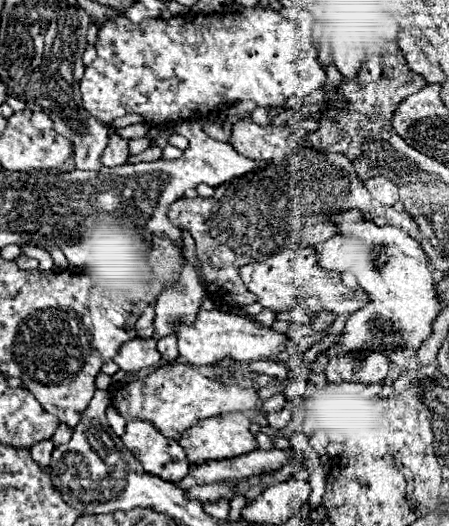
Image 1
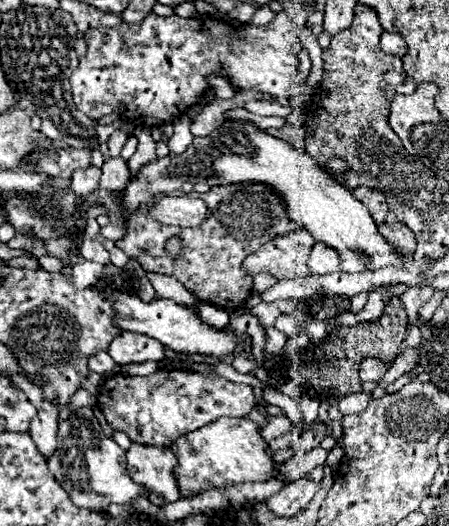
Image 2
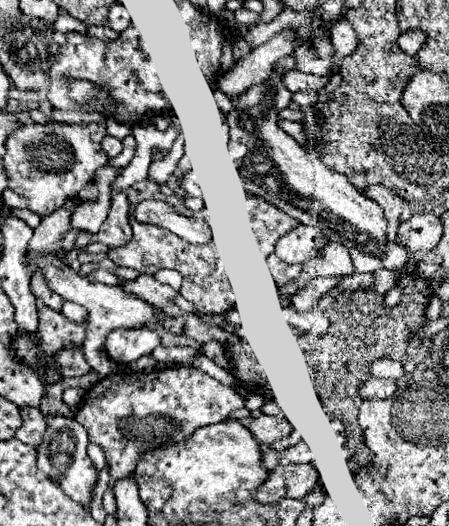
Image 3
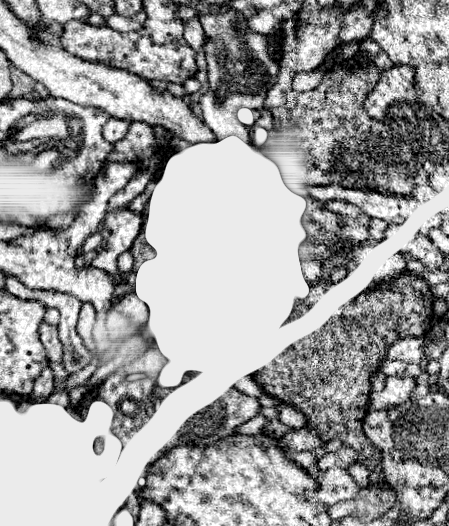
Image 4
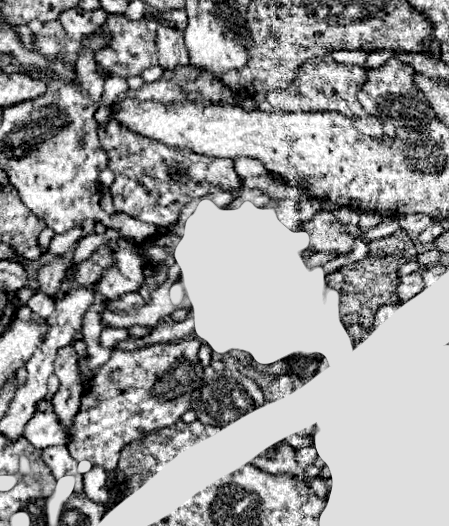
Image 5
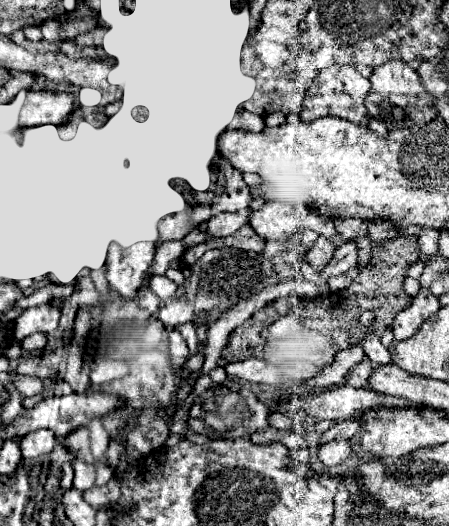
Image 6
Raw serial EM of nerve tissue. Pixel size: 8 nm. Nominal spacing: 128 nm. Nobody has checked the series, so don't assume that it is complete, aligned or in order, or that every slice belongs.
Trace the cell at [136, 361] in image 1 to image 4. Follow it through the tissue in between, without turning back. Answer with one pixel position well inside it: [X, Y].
[127, 317]

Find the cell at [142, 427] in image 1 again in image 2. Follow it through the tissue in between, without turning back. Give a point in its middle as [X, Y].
[150, 465]

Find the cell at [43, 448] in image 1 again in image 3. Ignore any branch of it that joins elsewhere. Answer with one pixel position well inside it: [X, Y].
[34, 422]

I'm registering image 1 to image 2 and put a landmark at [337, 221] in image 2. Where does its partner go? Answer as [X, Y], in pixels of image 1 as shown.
[335, 224]

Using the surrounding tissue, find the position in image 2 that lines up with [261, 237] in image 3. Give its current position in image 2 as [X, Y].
[241, 242]

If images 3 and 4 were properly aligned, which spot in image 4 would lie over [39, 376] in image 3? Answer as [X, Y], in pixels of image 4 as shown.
[54, 373]

